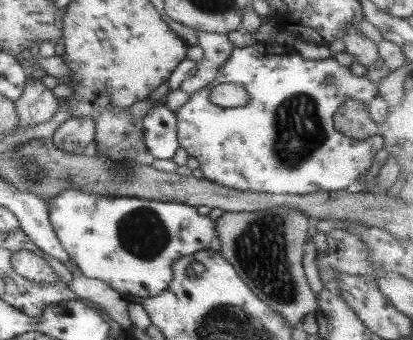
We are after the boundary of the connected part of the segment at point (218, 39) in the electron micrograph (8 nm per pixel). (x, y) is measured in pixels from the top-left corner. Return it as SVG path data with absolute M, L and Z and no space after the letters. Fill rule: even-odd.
M196 31L195 36L197 46L203 50L203 58L195 66L195 75L186 77L179 85L178 89L186 94L196 92L210 84L233 49L226 35Z

